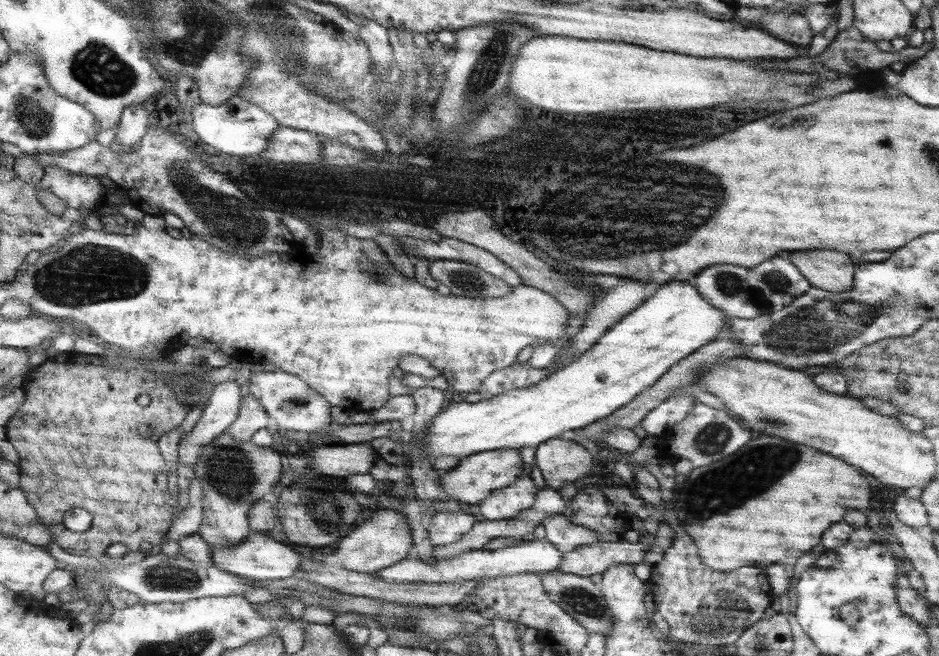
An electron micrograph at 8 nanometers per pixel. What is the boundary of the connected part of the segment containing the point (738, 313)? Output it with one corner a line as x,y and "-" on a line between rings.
779,256
751,268
731,264
703,268
691,278
690,285
699,292
699,296
707,304
717,308
723,316
727,316
727,319
733,317
743,320
773,313
801,296
810,287
797,268
789,260
783,260

